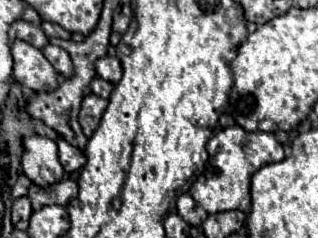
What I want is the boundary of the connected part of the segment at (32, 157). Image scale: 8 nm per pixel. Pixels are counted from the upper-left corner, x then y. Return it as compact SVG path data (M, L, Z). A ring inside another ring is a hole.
M31 135L29 139L25 139L25 157L21 161L23 165L23 173L39 187L47 187L49 183L41 177L41 169L47 167L55 181L61 181L63 177L63 167L59 163L57 157L57 145L55 141L51 141L49 137L41 137L41 135Z

